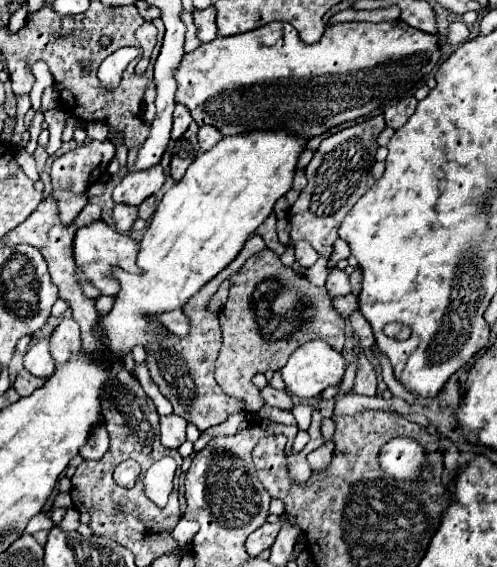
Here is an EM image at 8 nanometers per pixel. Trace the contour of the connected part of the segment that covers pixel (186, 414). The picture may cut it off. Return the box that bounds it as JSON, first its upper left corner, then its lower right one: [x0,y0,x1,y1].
[146,234,265,430]

